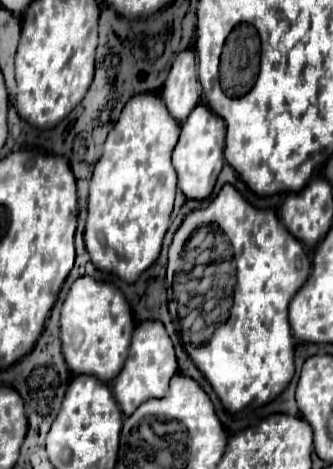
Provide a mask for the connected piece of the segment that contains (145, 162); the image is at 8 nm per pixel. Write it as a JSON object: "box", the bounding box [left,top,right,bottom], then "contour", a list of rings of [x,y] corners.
{"box":[84,92,178,282],"contour":[[[156,92],[132,96],[120,112],[118,122],[110,130],[102,156],[94,166],[88,196],[88,222],[84,230],[86,250],[96,268],[112,272],[126,282],[134,282],[160,254],[164,234],[170,226],[170,214],[176,192],[176,172],[170,162],[174,140],[178,140],[178,120],[172,118],[166,104]]]}

